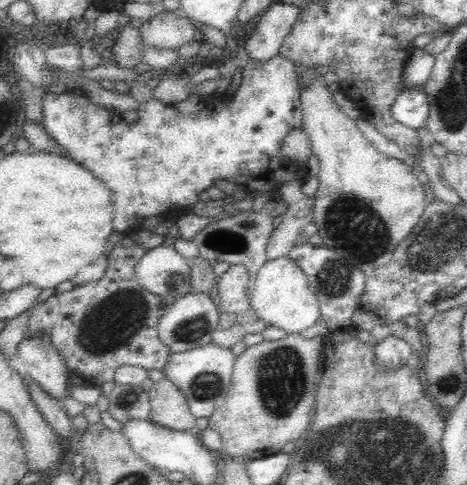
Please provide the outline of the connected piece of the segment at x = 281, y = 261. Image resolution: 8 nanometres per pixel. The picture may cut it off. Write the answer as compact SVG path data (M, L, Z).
M289 255L268 260L259 269L249 298L251 307L266 321L267 326L279 328L287 334L301 334L319 319L320 305L315 290L305 273L289 258Z

